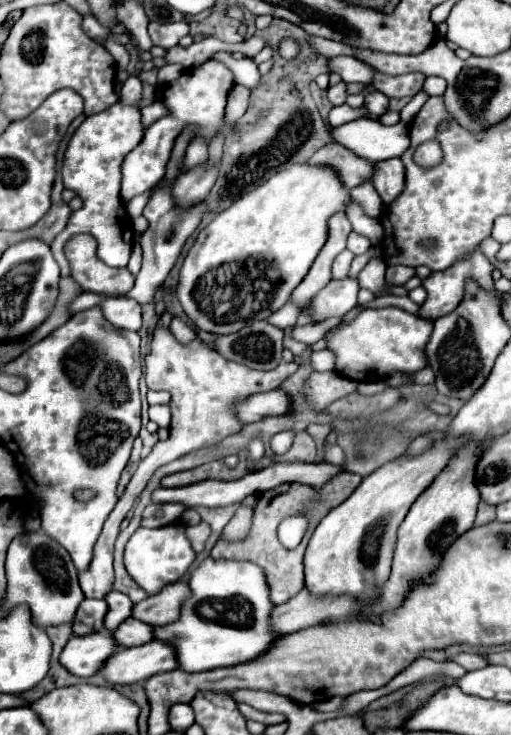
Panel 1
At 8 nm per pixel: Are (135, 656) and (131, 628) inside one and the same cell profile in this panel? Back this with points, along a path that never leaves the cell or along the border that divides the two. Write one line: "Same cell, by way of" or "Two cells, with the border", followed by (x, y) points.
Two cells, with the border (118, 647), (139, 647), (145, 645), (146, 643), (149, 643), (150, 641), (152, 641), (152, 639), (154, 639)

